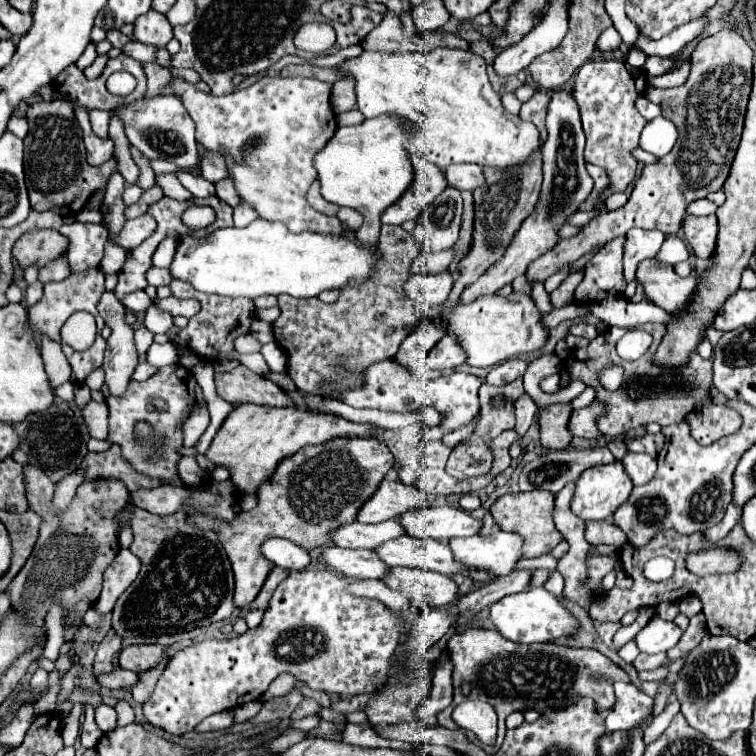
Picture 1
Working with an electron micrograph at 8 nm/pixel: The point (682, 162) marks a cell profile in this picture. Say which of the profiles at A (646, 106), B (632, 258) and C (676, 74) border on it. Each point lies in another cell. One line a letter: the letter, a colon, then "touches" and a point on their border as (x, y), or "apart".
A: touches (654, 102)
B: touches (646, 229)
C: touches (674, 86)

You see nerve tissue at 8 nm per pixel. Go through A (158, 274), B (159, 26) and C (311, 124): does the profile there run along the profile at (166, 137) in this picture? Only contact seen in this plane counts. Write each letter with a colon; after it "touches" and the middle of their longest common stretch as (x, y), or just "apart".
A: apart
B: apart
C: touches (190, 116)

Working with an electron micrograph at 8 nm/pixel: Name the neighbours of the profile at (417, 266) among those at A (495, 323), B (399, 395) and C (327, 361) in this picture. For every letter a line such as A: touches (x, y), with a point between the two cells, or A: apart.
A: apart
B: apart
C: touches (410, 264)

